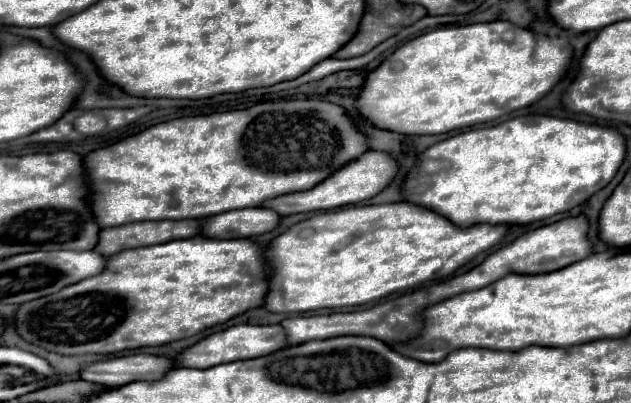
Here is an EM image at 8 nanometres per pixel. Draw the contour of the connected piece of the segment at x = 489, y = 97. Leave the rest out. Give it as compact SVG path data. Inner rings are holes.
M508 21L438 27L398 47L366 75L358 113L374 127L402 135L440 135L494 121L542 99L566 73L572 51Z

